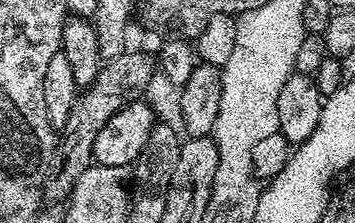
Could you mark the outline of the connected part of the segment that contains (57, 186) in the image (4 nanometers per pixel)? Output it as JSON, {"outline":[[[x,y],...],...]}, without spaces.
{"outline":[[[128,50],[122,52],[117,58],[106,61],[100,67],[97,78],[87,89],[80,91],[75,97],[73,110],[69,110],[69,122],[65,122],[62,131],[69,134],[75,132],[75,141],[71,144],[71,149],[67,152],[67,157],[63,160],[63,165],[58,165],[53,179],[45,189],[45,196],[48,201],[66,201],[71,195],[71,188],[75,185],[76,178],[90,168],[93,163],[91,151],[93,142],[97,142],[97,134],[117,110],[121,110],[126,104],[136,103],[144,95],[146,87],[149,86],[150,79],[157,73],[157,64],[143,52]]]}

